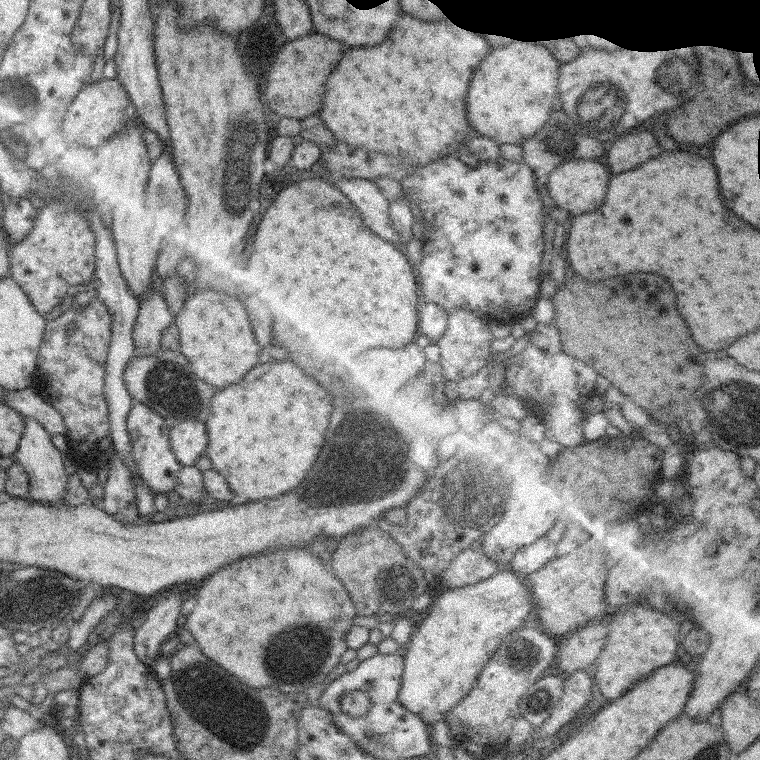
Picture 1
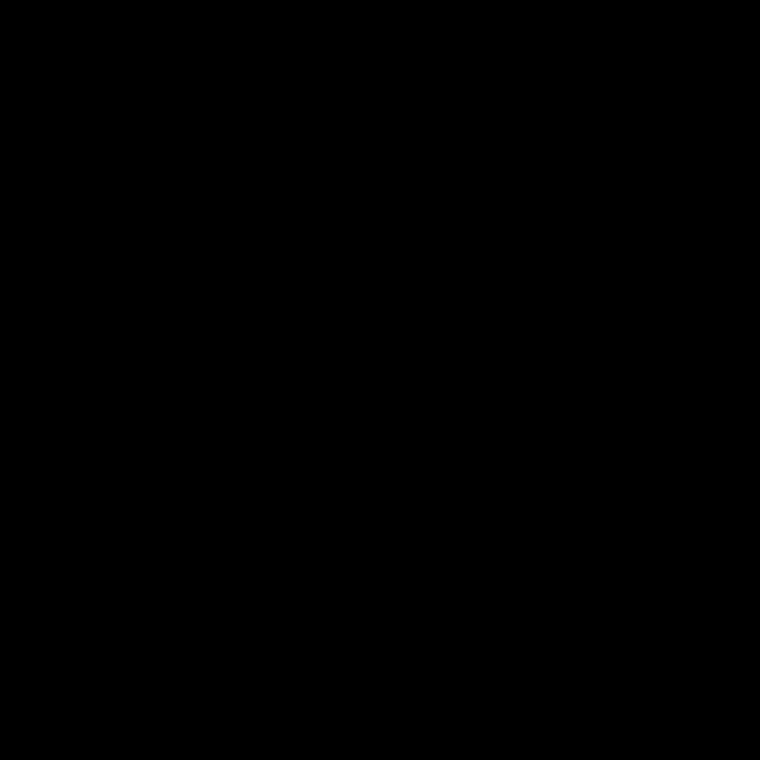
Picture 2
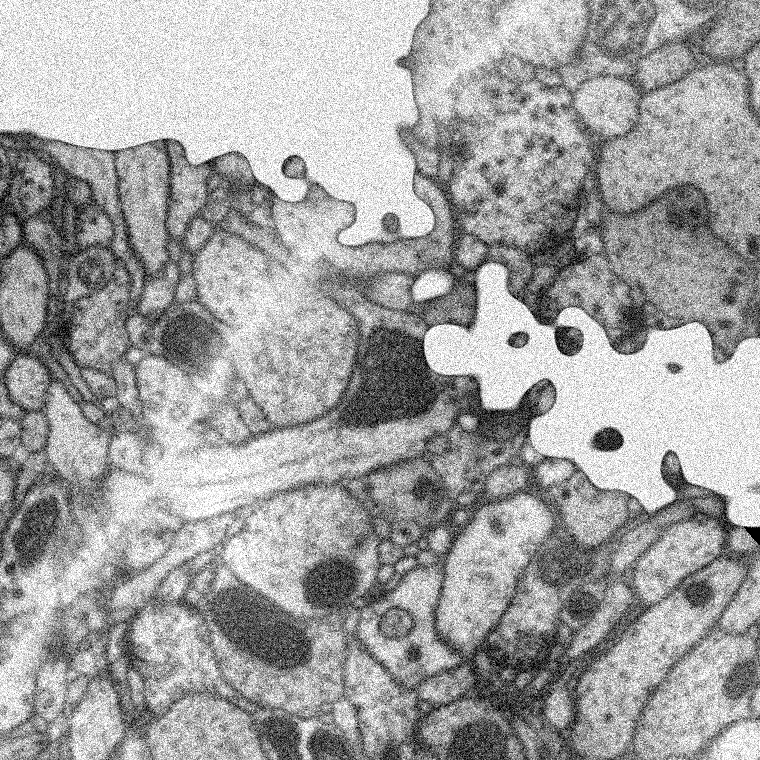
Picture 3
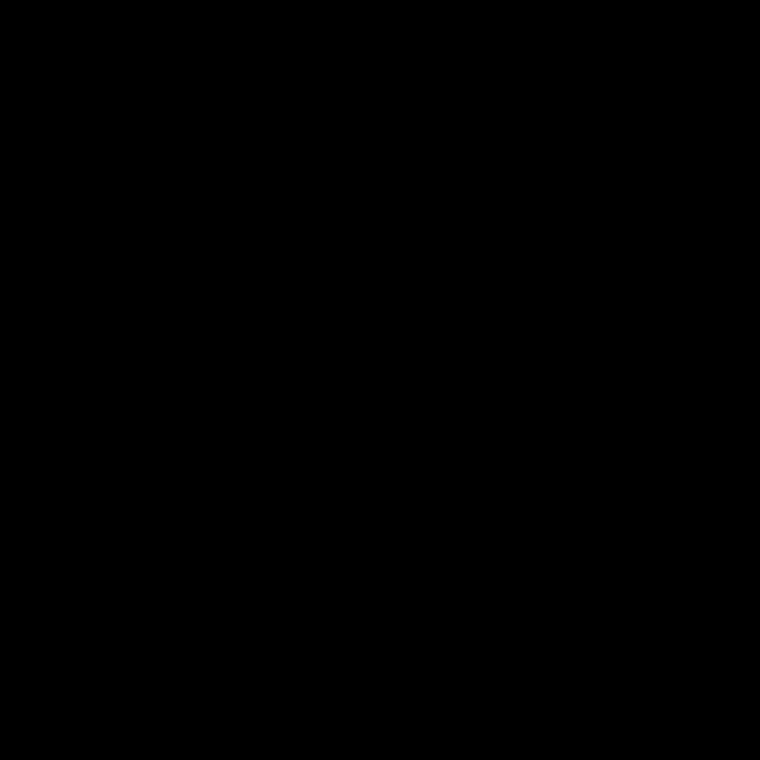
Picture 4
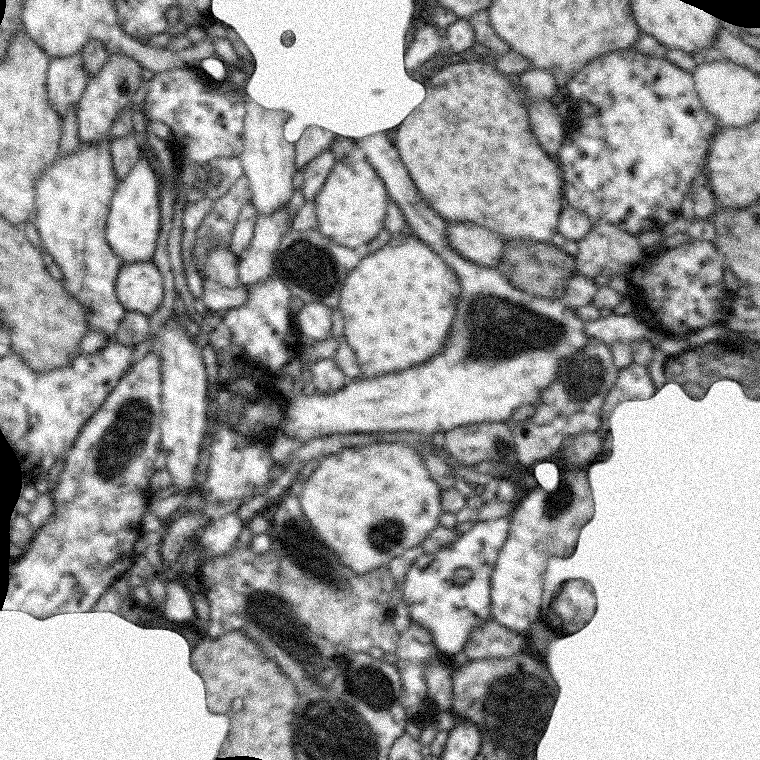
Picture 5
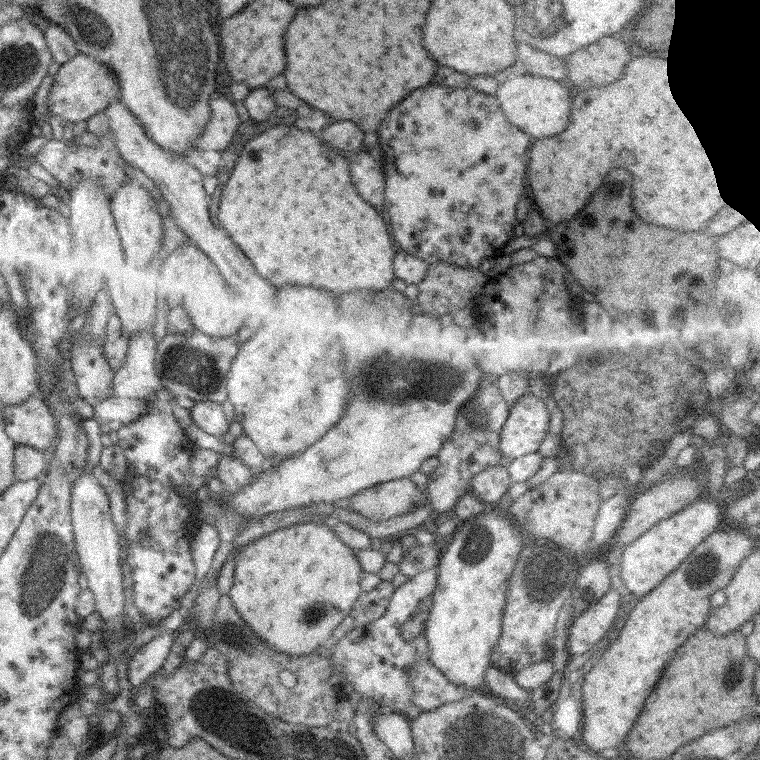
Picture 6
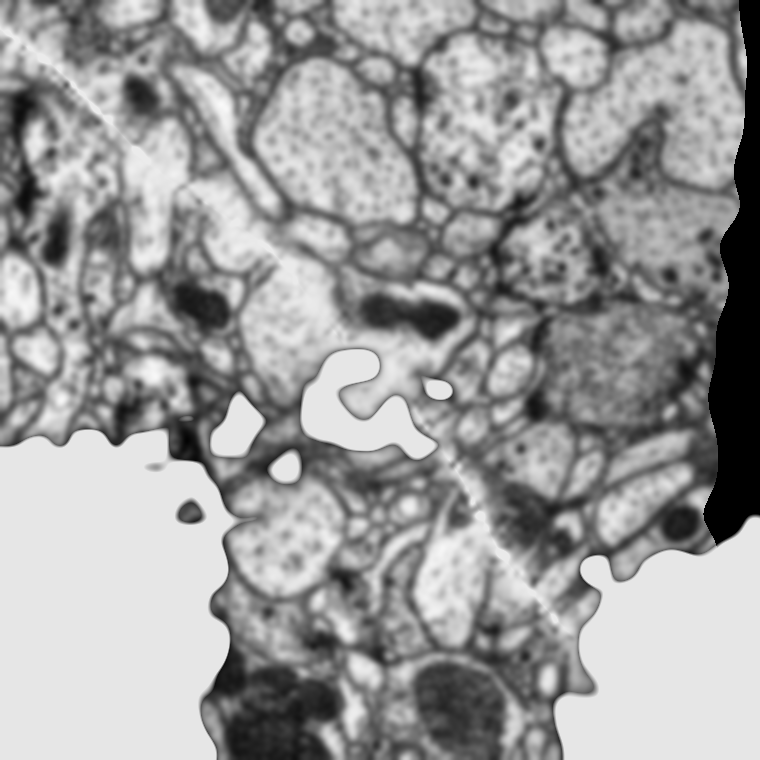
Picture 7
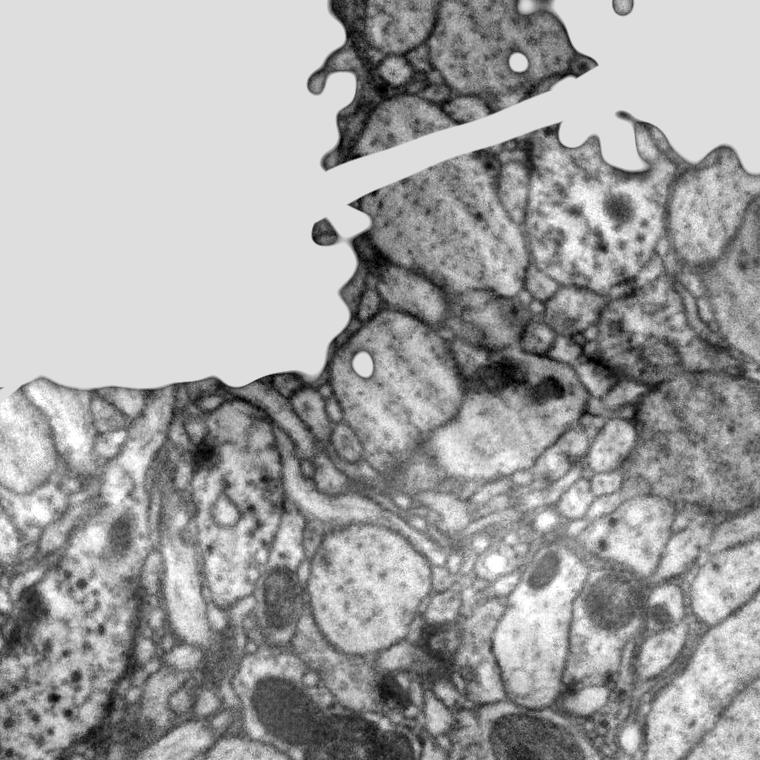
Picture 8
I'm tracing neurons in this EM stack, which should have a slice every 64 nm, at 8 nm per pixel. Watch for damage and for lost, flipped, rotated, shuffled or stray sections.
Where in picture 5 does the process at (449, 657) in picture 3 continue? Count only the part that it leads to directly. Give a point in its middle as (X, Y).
(449, 610)

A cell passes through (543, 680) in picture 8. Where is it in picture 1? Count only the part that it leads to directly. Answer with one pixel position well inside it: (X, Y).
(467, 625)

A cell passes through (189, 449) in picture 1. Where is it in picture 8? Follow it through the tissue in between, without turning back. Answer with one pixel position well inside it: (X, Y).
(308, 405)

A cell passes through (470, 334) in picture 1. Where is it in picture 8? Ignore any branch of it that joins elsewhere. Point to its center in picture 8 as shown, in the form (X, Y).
(571, 311)

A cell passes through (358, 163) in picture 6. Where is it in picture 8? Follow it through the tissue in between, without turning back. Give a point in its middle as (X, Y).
(513, 190)

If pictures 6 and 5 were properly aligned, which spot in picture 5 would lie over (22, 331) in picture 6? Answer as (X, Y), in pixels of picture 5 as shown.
(157, 199)

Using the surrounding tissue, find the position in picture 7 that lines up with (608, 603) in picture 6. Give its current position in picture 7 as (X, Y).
(578, 553)

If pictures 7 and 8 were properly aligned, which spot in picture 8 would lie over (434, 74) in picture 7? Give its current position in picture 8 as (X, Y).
(539, 142)

